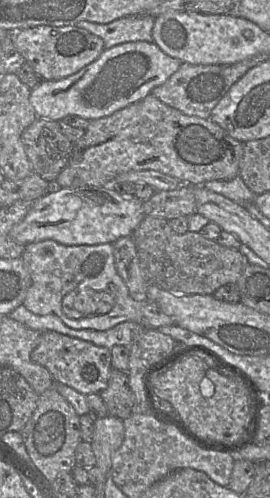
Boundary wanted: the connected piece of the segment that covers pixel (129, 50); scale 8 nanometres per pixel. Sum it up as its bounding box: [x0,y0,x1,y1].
[30,42,182,121]

